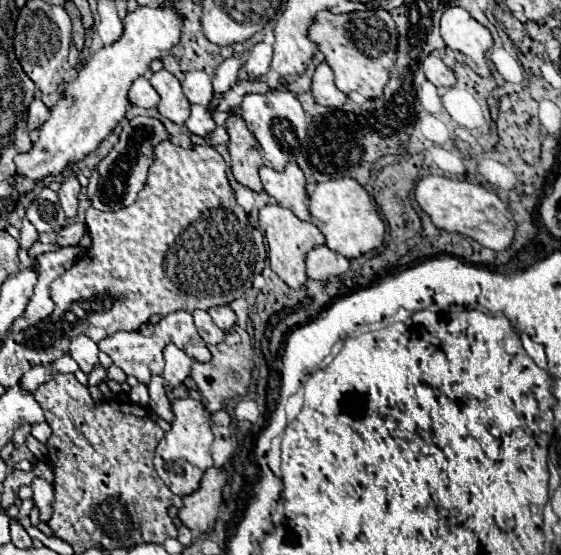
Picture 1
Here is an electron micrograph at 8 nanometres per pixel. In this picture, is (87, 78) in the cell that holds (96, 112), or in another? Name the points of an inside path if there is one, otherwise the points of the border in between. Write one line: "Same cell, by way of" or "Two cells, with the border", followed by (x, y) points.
Same cell, by way of (92, 108)

